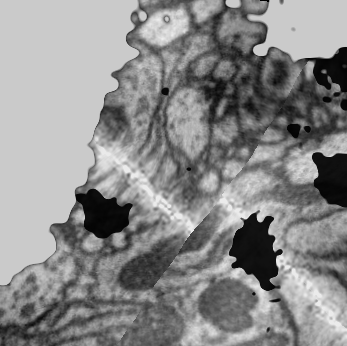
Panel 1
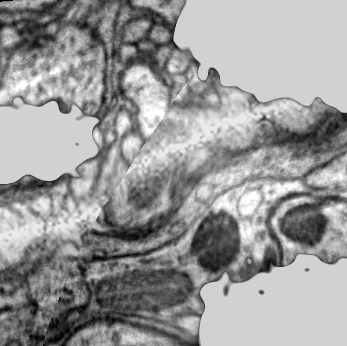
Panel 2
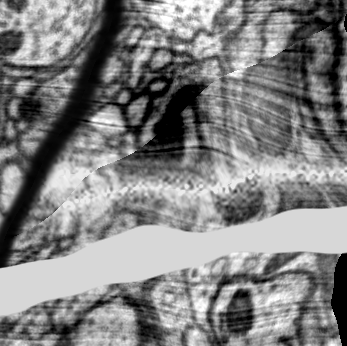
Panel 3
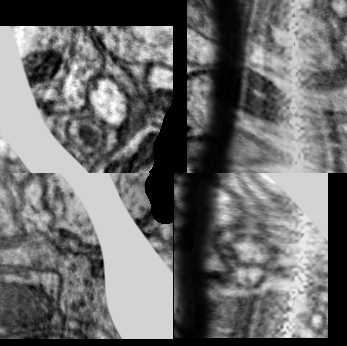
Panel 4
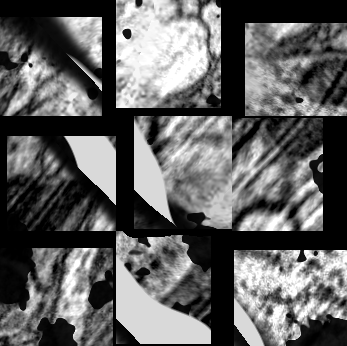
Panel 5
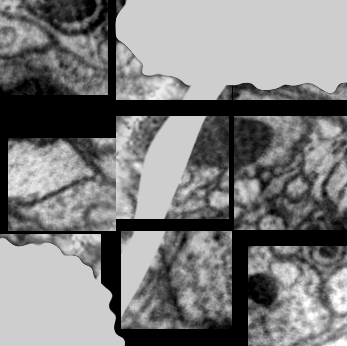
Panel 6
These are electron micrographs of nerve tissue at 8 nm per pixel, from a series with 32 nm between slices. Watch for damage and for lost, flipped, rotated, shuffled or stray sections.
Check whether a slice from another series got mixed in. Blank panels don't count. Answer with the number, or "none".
5

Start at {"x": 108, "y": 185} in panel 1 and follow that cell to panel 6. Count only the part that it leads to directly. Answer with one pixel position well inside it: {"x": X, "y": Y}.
{"x": 273, "y": 225}

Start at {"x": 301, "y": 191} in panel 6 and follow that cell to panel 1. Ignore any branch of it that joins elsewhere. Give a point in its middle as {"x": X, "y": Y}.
{"x": 94, "y": 243}

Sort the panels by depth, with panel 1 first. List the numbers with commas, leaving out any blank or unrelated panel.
1, 3, 4, 2, 6

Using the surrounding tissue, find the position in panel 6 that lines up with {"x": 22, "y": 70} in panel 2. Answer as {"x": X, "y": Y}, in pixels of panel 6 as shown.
{"x": 267, "y": 344}

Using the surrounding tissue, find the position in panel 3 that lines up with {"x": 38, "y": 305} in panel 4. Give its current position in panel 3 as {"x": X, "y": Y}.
{"x": 271, "y": 71}

